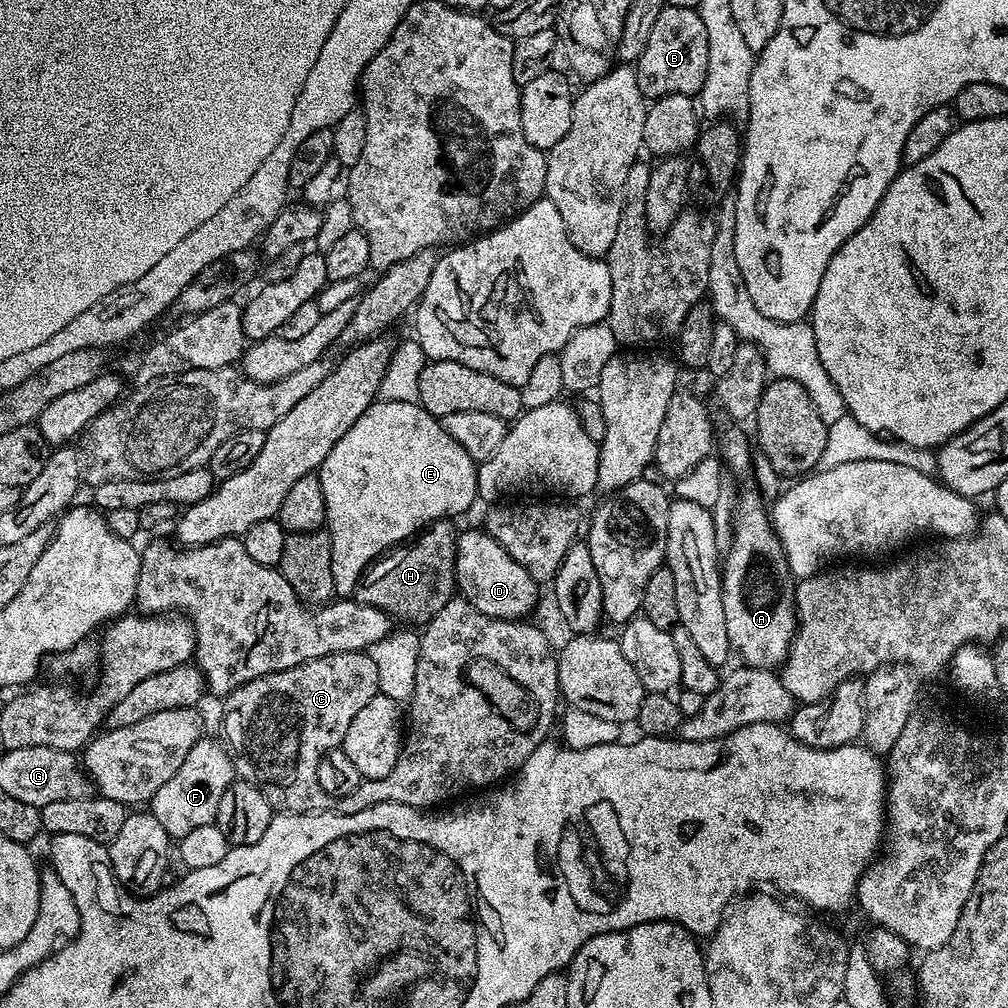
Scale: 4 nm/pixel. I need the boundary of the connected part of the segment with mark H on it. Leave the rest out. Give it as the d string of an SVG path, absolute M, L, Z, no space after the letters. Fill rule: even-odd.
M448 518L434 520L428 527L420 529L407 542L381 556L369 567L360 583L357 584L354 593L355 599L382 610L387 616L391 616L397 621L409 620L412 624L424 624L427 620L434 619L439 612L441 615L458 592L456 587L456 537L458 528L452 524L455 523Z

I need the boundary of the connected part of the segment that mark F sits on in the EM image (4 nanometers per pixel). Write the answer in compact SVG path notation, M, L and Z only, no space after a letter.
M201 738L186 754L186 762L178 766L177 772L168 782L159 787L150 801L150 811L154 818L162 822L162 827L172 838L190 834L198 826L216 823L218 802L234 779L234 761L229 749L219 739Z

